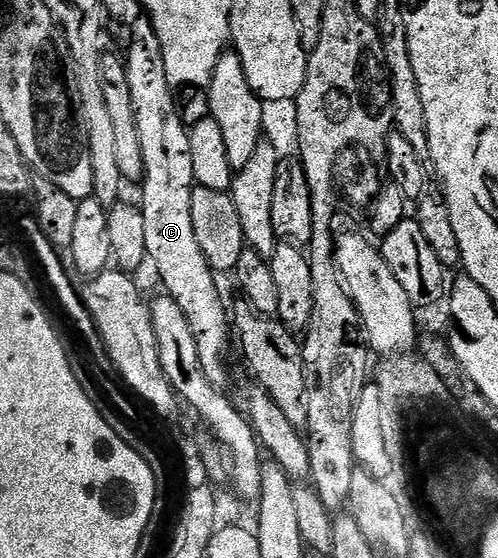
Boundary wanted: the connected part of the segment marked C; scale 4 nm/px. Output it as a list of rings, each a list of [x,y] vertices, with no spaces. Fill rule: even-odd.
[[[141,18],[136,24],[136,35],[132,38],[132,43],[128,46],[128,54],[126,53],[126,76],[130,76],[130,100],[134,104],[134,112],[138,120],[138,140],[142,144],[142,160],[144,161],[144,176],[142,179],[142,187],[144,191],[140,194],[138,205],[142,212],[142,220],[146,227],[146,248],[148,249],[147,261],[156,265],[156,270],[160,273],[160,282],[164,285],[163,289],[178,304],[178,308],[182,308],[182,312],[186,312],[186,320],[190,320],[190,332],[194,332],[194,340],[198,340],[198,356],[202,356],[202,370],[206,372],[208,379],[215,386],[221,388],[227,387],[228,382],[228,338],[230,342],[230,310],[224,307],[224,302],[220,299],[220,294],[216,291],[217,275],[208,267],[206,256],[202,256],[202,248],[198,248],[198,240],[194,240],[194,223],[190,216],[190,196],[192,195],[192,187],[196,185],[194,180],[194,163],[190,161],[190,136],[188,135],[189,127],[182,124],[182,120],[176,111],[176,96],[174,87],[166,80],[166,64],[162,60],[162,48],[158,44],[158,36],[152,28],[152,23]]]

